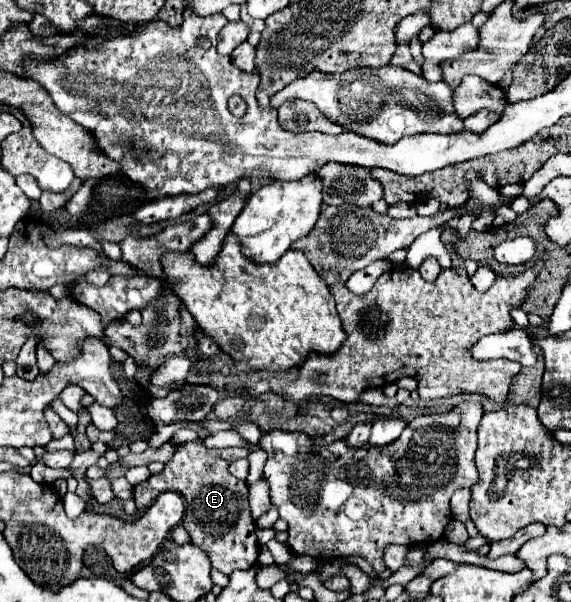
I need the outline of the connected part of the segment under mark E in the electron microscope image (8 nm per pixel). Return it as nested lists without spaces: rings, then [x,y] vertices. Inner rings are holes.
[[[201,440],[185,442],[171,460],[165,462],[165,468],[159,474],[149,476],[133,488],[133,500],[139,510],[147,510],[159,494],[169,490],[185,498],[183,526],[189,532],[191,542],[209,554],[213,568],[229,576],[235,570],[249,570],[257,564],[259,540],[255,536],[255,520],[249,514],[247,484],[231,476],[227,460],[213,456]]]

